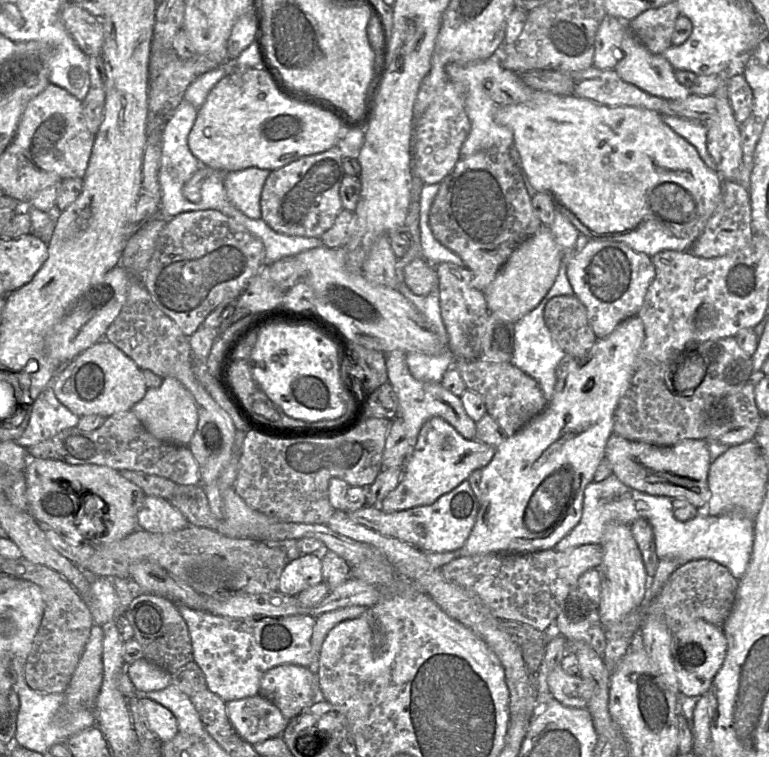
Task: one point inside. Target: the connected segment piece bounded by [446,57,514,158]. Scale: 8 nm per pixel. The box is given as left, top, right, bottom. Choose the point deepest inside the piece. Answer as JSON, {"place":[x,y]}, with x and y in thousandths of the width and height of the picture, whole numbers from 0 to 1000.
{"place":[629,176]}

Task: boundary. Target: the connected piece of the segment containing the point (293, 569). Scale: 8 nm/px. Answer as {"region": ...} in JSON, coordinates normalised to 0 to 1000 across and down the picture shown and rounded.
{"region":[[[398,732],[375,742],[363,765],[362,782],[385,787],[420,768],[416,732]]]}

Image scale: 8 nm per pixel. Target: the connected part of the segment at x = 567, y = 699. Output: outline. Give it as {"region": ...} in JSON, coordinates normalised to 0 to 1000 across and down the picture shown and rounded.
{"region":[[[730,880],[713,892],[713,906],[718,922],[744,935],[762,935],[767,922],[767,906],[754,892],[740,892]]]}

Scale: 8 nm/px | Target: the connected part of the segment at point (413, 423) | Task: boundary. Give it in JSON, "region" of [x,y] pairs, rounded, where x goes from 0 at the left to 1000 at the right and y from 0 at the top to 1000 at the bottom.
{"region":[[[512,462],[502,466],[502,486],[505,505],[510,509],[518,526],[515,551],[520,551],[525,556],[533,587],[533,600],[540,589],[547,564],[562,551],[576,552],[605,580],[618,580],[619,557],[606,546],[598,524],[579,514],[573,505],[554,505],[540,501],[532,490],[525,465]]]}

